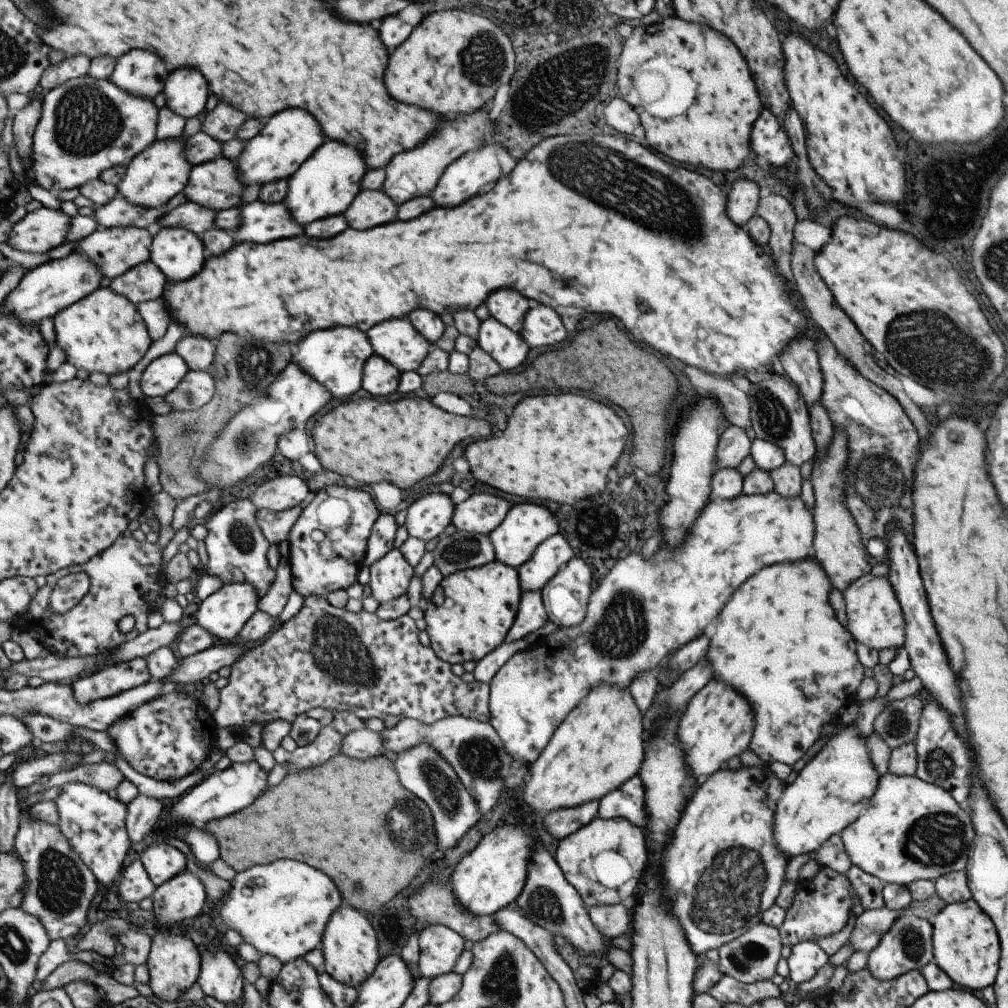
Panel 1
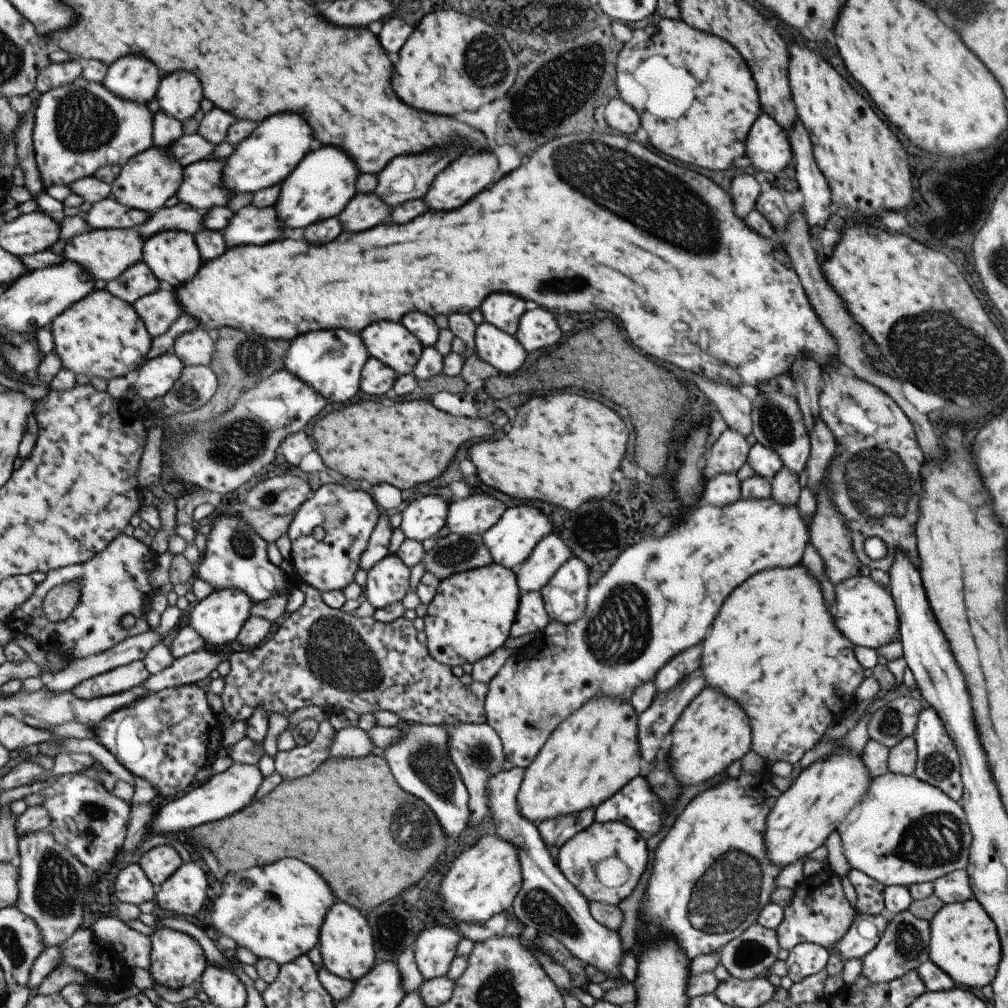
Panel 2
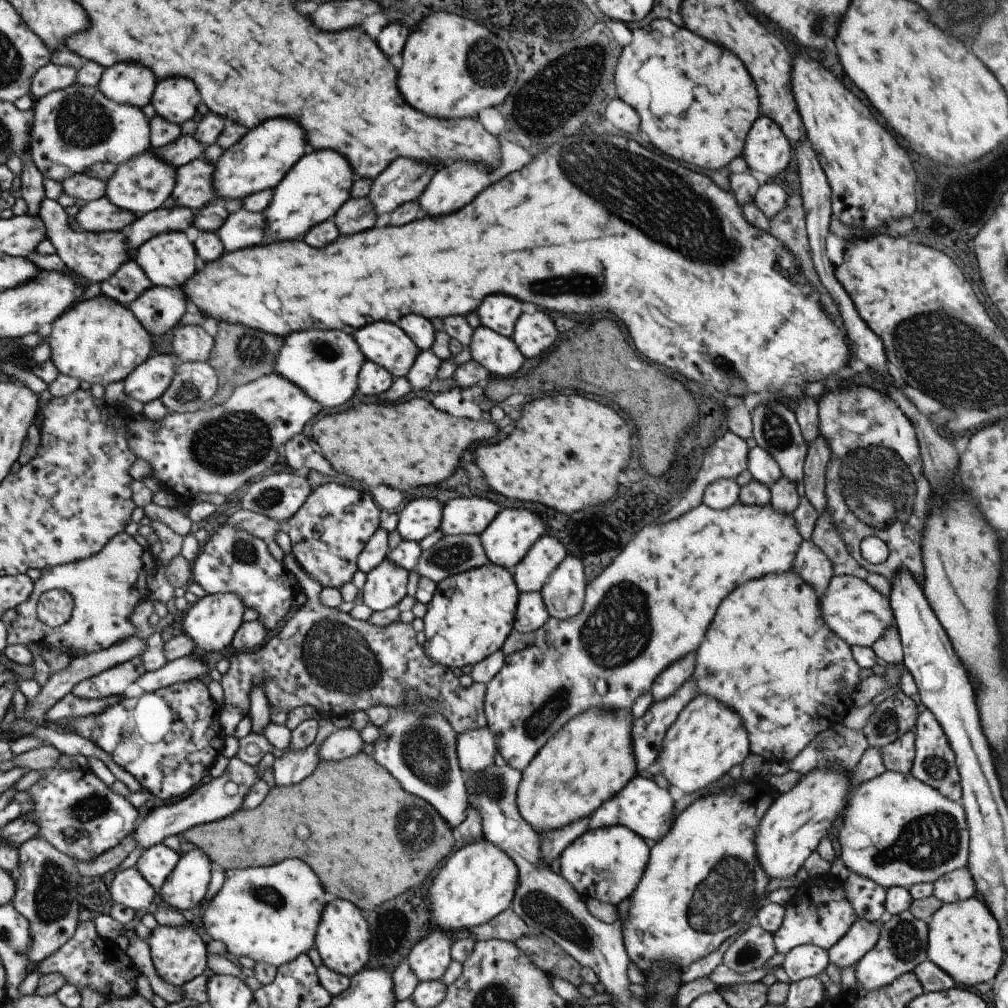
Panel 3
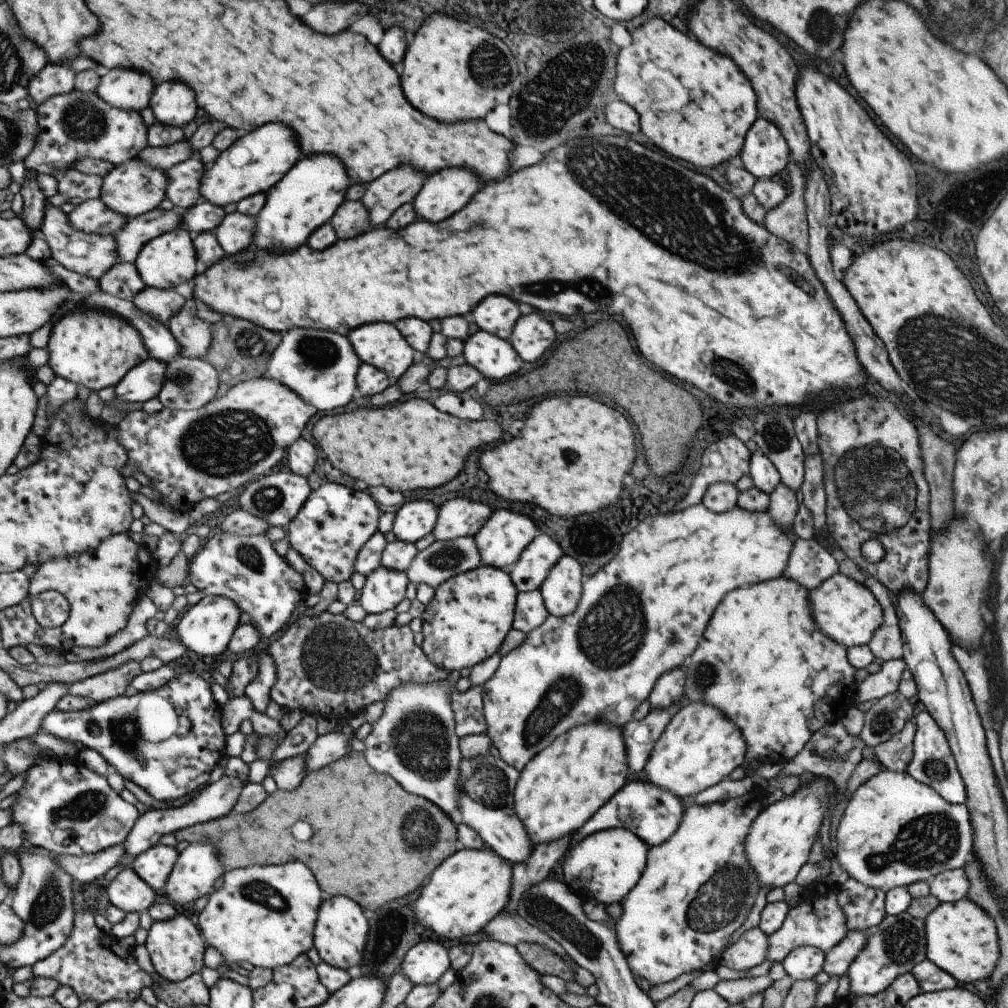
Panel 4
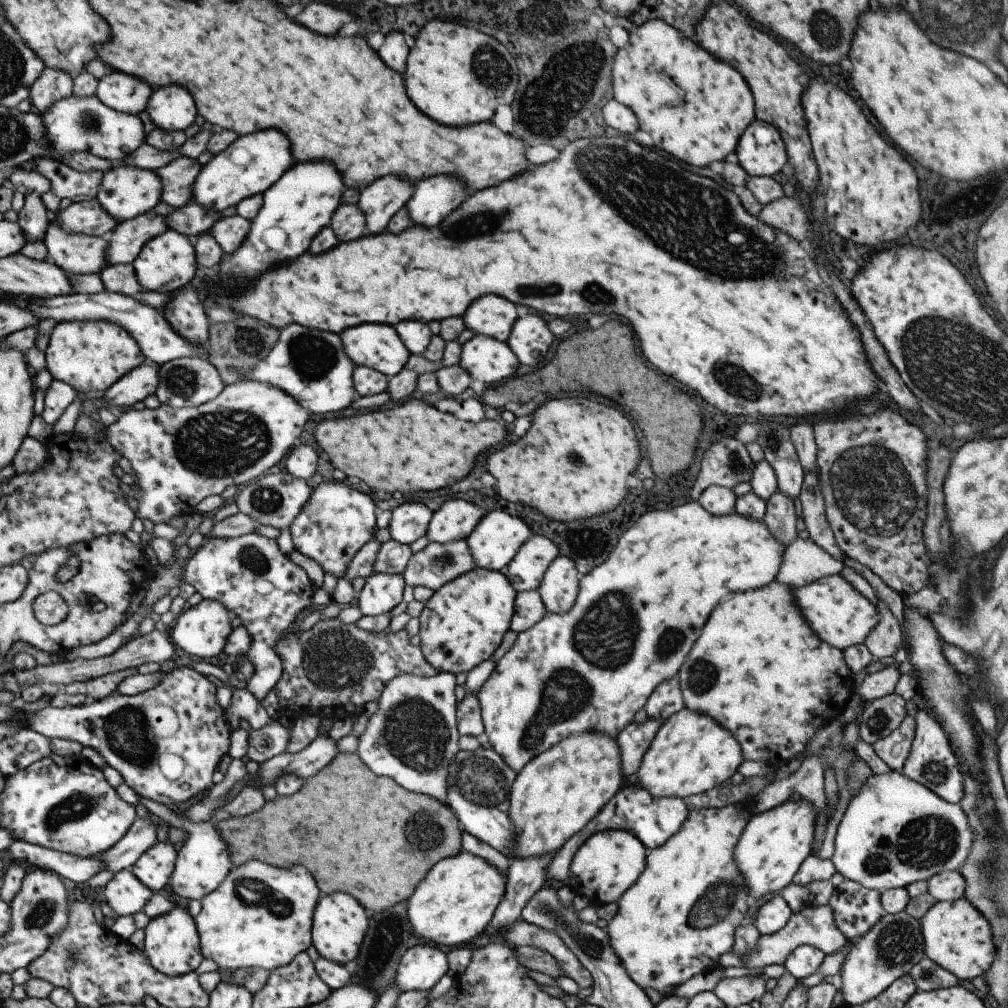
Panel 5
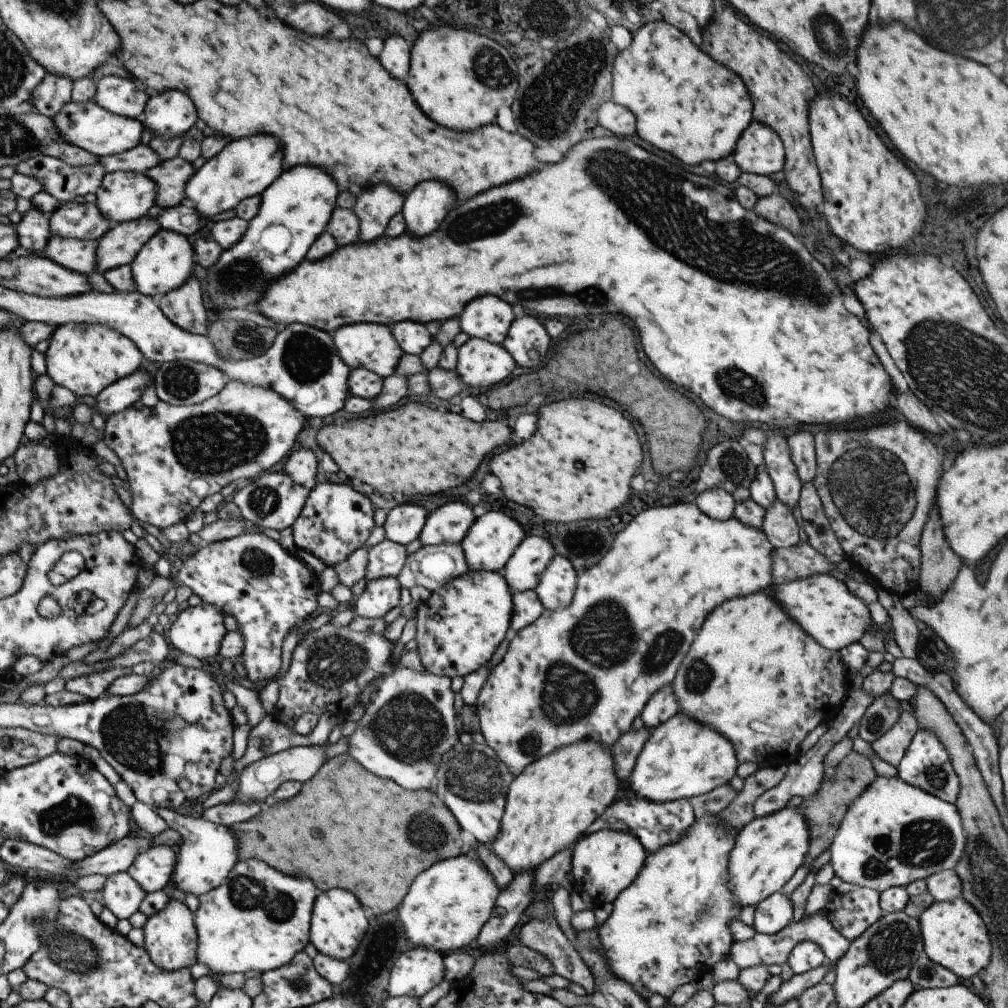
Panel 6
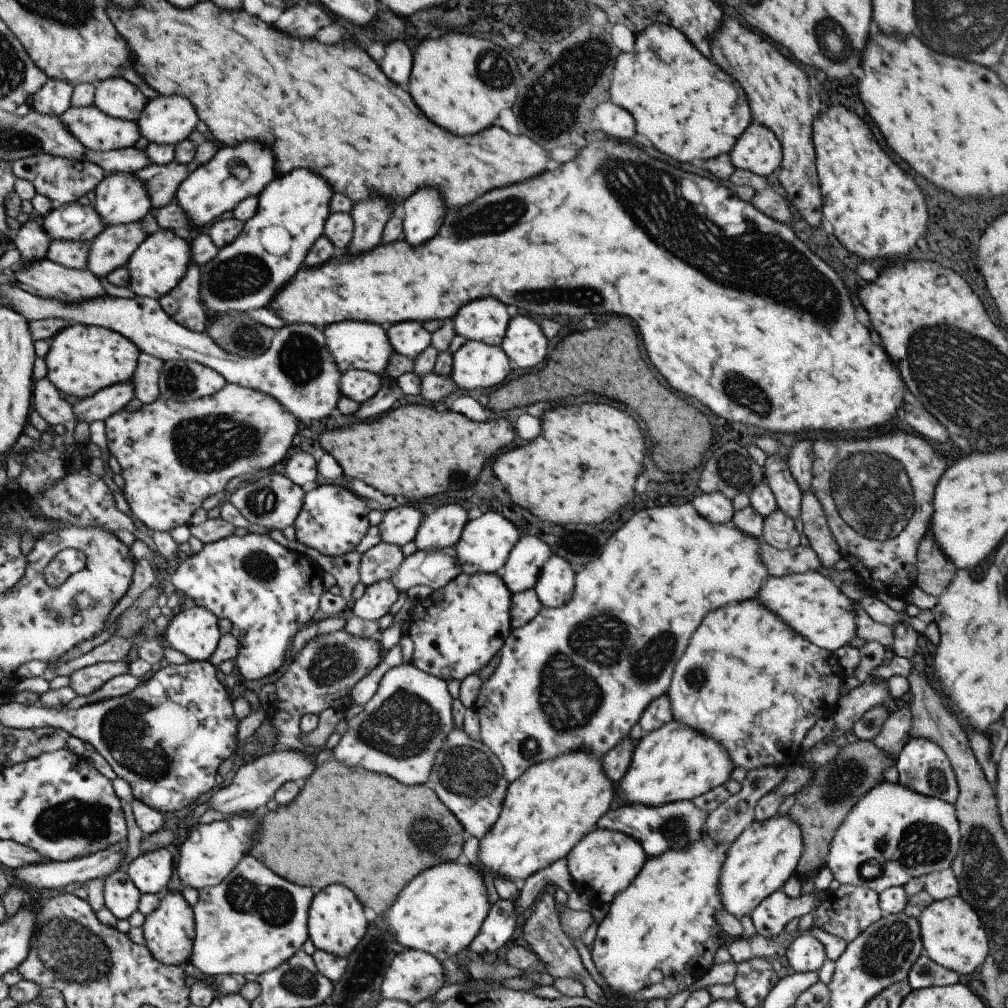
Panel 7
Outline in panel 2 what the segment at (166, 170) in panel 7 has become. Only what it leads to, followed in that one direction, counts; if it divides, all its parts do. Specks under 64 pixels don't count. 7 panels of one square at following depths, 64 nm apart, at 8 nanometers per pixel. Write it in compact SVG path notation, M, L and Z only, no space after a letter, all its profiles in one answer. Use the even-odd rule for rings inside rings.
M201 159L182 169L182 183L175 196L179 202L207 212L213 207L226 206L235 196L224 183L222 159Z

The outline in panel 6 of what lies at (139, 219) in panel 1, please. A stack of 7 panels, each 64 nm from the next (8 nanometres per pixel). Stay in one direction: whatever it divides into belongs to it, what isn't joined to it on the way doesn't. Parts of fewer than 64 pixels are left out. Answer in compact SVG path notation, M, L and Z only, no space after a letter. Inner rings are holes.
M64 203L49 214L50 232L60 237L99 239L112 223L104 217L95 203Z

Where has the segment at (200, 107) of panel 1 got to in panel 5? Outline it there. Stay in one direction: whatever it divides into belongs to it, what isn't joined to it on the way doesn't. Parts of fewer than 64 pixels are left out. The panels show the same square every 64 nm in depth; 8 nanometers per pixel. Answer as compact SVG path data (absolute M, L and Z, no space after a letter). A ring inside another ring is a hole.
M163 85L149 95L146 112L162 131L183 131L195 120L195 104L185 88Z

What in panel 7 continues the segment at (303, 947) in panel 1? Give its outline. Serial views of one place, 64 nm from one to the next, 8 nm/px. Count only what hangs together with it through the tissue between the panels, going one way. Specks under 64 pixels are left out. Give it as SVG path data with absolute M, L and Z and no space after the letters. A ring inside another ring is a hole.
M243 855L241 860L227 873L227 876L215 886L202 888L197 891L197 903L192 908L192 915L194 918L194 937L192 942L191 956L189 962L202 974L222 977L229 974L261 974L262 972L273 970L276 966L283 964L289 960L295 952L301 949L301 945L308 938L307 919L308 906L313 898L313 891L307 885L295 884L291 881L285 880L278 874L275 874L271 869L263 866L256 858L251 855Z

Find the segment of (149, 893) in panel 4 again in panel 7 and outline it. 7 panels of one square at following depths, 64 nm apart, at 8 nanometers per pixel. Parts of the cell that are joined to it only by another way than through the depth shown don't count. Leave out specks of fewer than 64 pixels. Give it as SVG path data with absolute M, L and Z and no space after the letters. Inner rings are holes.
M115 871L104 877L102 886L104 907L117 920L127 919L136 911L140 894L126 871Z

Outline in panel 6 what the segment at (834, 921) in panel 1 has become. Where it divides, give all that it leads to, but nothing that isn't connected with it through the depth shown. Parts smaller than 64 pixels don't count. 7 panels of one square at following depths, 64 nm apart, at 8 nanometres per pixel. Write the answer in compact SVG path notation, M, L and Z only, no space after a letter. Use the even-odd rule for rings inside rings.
M819 912L806 917L803 915L799 920L789 921L779 932L772 935L755 933L749 940L733 943L727 954L740 969L756 966L782 965L786 962L791 949L801 941L809 941L819 946L824 952L826 960L835 962L847 949L849 941L843 938L832 926L831 923Z

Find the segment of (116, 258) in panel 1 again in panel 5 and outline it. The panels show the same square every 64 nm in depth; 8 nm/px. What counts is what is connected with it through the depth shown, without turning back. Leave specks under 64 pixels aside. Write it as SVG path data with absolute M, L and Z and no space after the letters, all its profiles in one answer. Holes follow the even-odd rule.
M57 212L50 213L45 232L42 236L42 242L48 252L47 259L51 260L54 265L57 265L65 273L98 276L108 264L106 261L107 238L67 232L53 219L54 214L57 214Z

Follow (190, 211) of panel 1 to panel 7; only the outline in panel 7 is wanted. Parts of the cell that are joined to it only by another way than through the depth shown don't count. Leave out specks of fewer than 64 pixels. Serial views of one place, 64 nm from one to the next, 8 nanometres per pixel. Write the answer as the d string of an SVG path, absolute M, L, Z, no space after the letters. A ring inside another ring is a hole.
M140 221L105 226L89 241L87 270L97 278L105 277L115 268L125 265L131 253L147 235Z

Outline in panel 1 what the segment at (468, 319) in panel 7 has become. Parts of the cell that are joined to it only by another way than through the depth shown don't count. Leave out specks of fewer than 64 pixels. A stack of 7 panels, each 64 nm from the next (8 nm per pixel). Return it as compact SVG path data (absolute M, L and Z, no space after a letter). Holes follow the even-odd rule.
M497 290L485 300L489 315L512 331L519 333L523 319L530 309L529 302L515 290Z

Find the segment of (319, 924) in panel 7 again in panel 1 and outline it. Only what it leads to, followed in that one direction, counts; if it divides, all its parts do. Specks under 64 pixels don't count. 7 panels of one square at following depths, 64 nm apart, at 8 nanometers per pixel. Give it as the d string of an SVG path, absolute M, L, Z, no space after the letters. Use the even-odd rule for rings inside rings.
M337 907L325 923L320 946L323 970L333 980L357 990L373 972L380 959L373 927L357 909Z

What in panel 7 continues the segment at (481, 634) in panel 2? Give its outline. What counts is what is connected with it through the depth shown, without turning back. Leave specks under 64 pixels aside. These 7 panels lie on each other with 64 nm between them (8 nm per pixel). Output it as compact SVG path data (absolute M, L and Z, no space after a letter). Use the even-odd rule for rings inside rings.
M461 572L427 598L415 600L405 619L413 643L409 662L445 682L477 673L500 650L511 631L510 596L499 573Z

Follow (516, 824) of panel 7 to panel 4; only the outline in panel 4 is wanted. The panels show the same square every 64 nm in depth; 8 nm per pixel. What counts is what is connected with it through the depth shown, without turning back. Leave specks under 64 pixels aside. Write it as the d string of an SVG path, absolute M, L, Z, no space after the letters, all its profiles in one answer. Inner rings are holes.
M587 722L559 734L549 746L545 746L537 756L525 764L515 783L512 801L514 813L524 824L532 848L537 843L555 840L569 833L573 834L625 784L627 762L625 762L626 750L623 746L621 730L617 726Z

